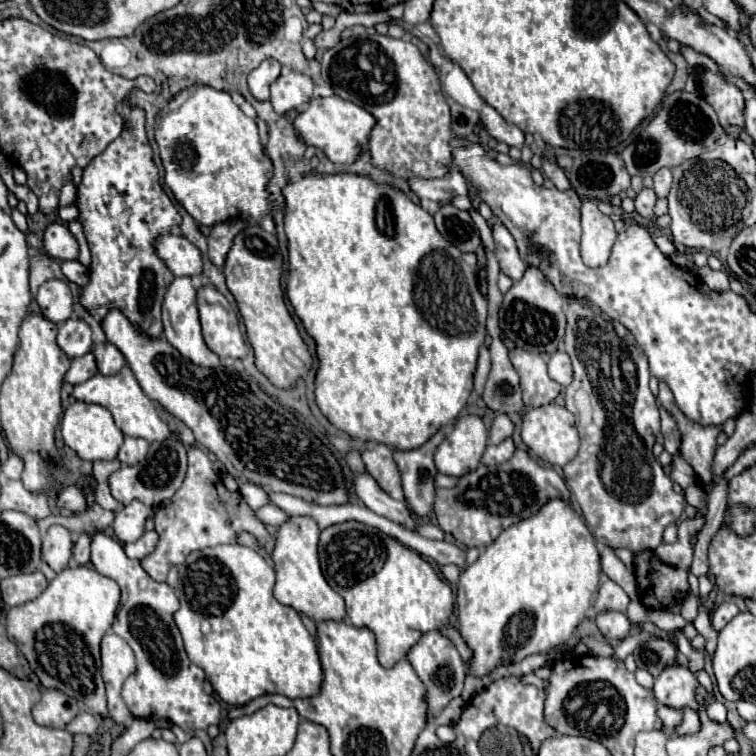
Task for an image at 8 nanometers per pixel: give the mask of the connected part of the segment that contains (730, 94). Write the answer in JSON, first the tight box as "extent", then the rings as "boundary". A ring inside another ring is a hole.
{"extent":[698,69,744,129],"boundary":[[[702,69],[698,77],[698,87],[702,97],[714,107],[720,125],[726,129],[730,125],[744,127],[744,97],[742,91],[728,83],[724,73],[714,73]]]}

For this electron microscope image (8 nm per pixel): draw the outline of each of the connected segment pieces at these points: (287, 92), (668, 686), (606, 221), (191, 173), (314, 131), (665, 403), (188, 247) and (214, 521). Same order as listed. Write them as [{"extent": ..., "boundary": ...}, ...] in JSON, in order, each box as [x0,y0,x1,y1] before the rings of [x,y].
[{"extent":[270,69,314,115],"boundary":[[[284,69],[282,75],[270,85],[270,101],[274,111],[284,115],[292,109],[302,107],[304,103],[310,101],[312,87],[314,83],[310,77]]]},{"extent":[654,665,698,709],"boundary":[[[668,665],[654,679],[654,697],[658,699],[658,703],[674,707],[674,709],[682,709],[682,707],[698,709],[698,705],[694,701],[696,685],[698,685],[698,681],[688,667]]]},{"extent":[582,199,616,267],"boundary":[[[582,199],[582,261],[588,267],[606,265],[616,241],[614,221],[598,209],[592,199]]]},{"extent":[154,85,272,225],"boundary":[[[210,85],[182,89],[156,115],[154,135],[164,165],[164,181],[198,223],[214,225],[228,215],[256,219],[270,213],[266,185],[272,165],[264,155],[256,121],[244,115],[230,93]]]},{"extent":[294,95,376,165],"boundary":[[[332,95],[332,97],[312,99],[308,103],[308,107],[296,115],[294,131],[308,147],[318,147],[320,151],[324,151],[324,155],[332,163],[350,165],[356,161],[356,157],[360,153],[360,145],[362,143],[366,145],[374,123],[376,123],[376,119],[366,109]]]},{"extent":[658,381,722,483],"boundary":[[[660,381],[658,401],[676,419],[676,423],[680,427],[680,433],[682,433],[680,455],[692,465],[692,469],[700,481],[704,481],[704,483],[712,481],[712,457],[716,451],[716,437],[722,431],[722,427],[702,427],[702,425],[690,421],[688,417],[684,417],[678,411],[678,407],[674,405],[672,391],[662,381]]]},{"extent":[156,233,202,277],"boundary":[[[172,233],[156,239],[156,253],[176,277],[192,277],[202,273],[202,257],[198,249],[184,237]]]},{"extent":[142,447,274,581],"boundary":[[[192,447],[188,451],[188,475],[182,483],[182,487],[176,491],[176,495],[170,499],[166,507],[156,507],[154,509],[154,521],[156,521],[156,531],[160,535],[160,541],[146,559],[142,559],[144,571],[154,579],[154,581],[166,581],[166,575],[172,565],[182,565],[184,557],[188,553],[206,549],[212,545],[220,543],[234,543],[238,531],[250,531],[252,535],[258,537],[258,541],[272,551],[274,539],[266,531],[264,523],[260,523],[252,509],[246,505],[246,501],[240,497],[240,493],[230,493],[224,485],[218,473],[212,469],[212,461],[200,447]]]}]

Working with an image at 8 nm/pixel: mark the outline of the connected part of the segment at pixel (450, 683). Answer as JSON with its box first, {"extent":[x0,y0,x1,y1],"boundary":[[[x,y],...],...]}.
{"extent":[406,631,466,721],"boundary":[[[438,631],[426,633],[406,655],[406,659],[410,661],[410,665],[414,667],[416,675],[420,677],[420,681],[426,687],[426,705],[428,705],[428,721],[436,719],[444,707],[456,699],[462,693],[462,685],[464,685],[464,677],[466,677],[466,665],[462,661],[462,657],[458,655],[456,647],[452,645],[450,639],[446,639],[444,635],[440,635]]]}

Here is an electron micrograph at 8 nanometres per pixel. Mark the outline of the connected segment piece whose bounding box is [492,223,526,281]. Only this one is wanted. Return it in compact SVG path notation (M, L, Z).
M494 223L492 237L494 237L494 253L500 263L500 271L504 275L508 275L512 281L518 281L526 271L526 263L520 261L512 235L508 233L508 229L502 223Z

